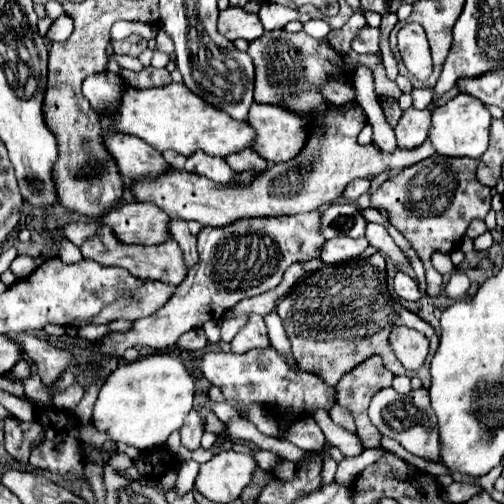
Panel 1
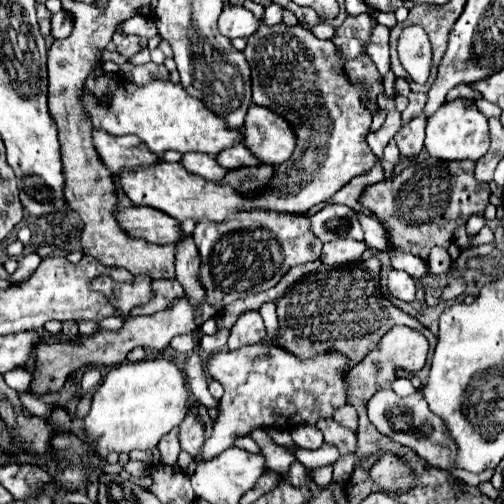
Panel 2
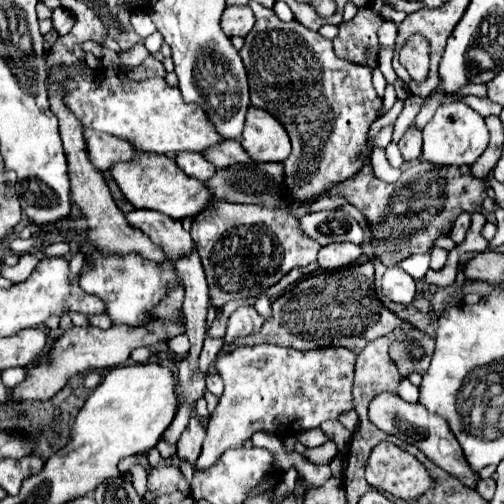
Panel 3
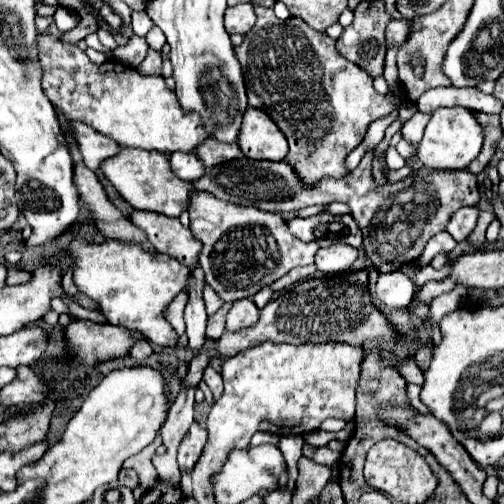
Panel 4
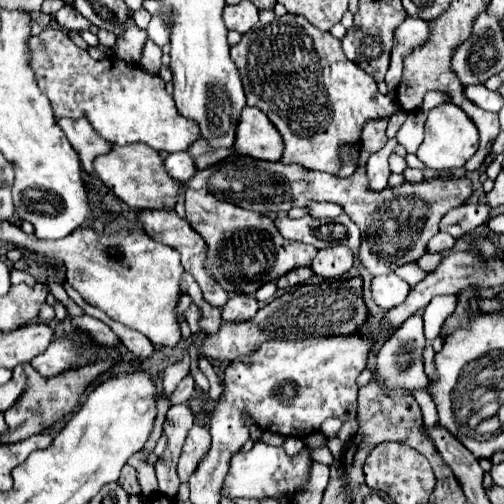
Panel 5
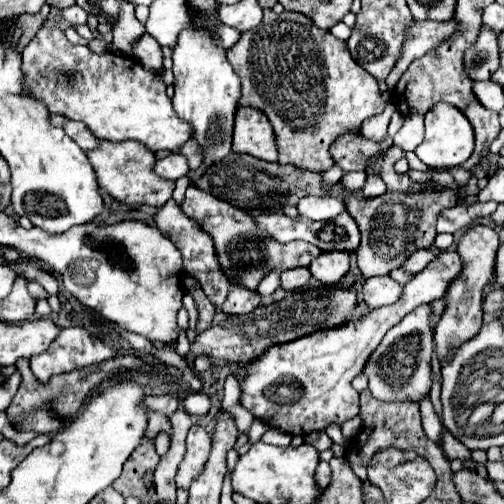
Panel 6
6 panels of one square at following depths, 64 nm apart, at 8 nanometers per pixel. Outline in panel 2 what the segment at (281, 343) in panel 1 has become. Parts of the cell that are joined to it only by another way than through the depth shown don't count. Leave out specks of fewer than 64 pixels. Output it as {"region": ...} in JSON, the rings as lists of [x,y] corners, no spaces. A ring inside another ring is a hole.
{"region":[[[274,302],[262,304],[258,312],[260,312],[260,316],[264,318],[264,324],[266,324],[268,334],[276,336],[276,332],[278,332],[278,318],[276,318],[276,306],[274,306]]]}

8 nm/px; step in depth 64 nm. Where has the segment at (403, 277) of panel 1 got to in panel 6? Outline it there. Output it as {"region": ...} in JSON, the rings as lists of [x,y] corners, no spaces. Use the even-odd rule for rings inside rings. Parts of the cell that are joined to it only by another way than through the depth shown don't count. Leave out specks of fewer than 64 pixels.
{"region":[[[374,276],[362,284],[362,296],[368,308],[378,308],[396,302],[400,298],[400,292],[402,286],[390,276]]]}

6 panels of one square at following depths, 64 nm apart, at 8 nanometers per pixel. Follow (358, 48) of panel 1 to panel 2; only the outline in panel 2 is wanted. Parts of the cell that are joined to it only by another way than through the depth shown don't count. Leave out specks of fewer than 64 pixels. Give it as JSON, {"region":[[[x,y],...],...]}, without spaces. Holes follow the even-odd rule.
{"region":[[[378,24],[372,32],[372,38],[370,38],[370,44],[368,44],[368,56],[376,62],[378,66],[378,72],[382,76],[386,76],[390,72],[390,28],[388,26],[382,26]]]}

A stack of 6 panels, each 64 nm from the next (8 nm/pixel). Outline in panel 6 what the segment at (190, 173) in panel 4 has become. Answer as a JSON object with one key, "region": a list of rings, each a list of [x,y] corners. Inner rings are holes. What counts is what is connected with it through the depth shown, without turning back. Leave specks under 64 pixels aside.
{"region":[[[170,154],[164,160],[156,160],[154,170],[158,172],[160,178],[166,178],[166,180],[176,180],[176,178],[190,172],[188,164],[186,164],[186,158],[180,156],[180,154]]]}

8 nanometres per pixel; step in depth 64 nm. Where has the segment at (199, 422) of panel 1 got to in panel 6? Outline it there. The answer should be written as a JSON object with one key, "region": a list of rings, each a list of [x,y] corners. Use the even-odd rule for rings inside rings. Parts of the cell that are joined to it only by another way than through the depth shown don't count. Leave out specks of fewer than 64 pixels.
{"region":[[[194,424],[190,428],[186,438],[186,456],[176,474],[176,488],[188,490],[192,480],[196,480],[196,476],[204,470],[204,464],[210,454],[210,442],[212,440],[208,432],[200,424]]]}

